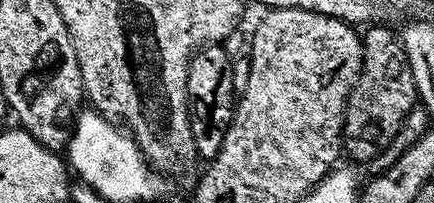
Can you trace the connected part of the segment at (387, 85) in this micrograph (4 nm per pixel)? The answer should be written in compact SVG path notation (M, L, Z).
M374 24L362 39L362 70L356 84L350 90L346 111L342 117L342 145L347 155L351 154L362 164L379 154L396 136L406 113L415 109L418 90L414 87L412 68L408 64L406 49L399 35L386 26Z

